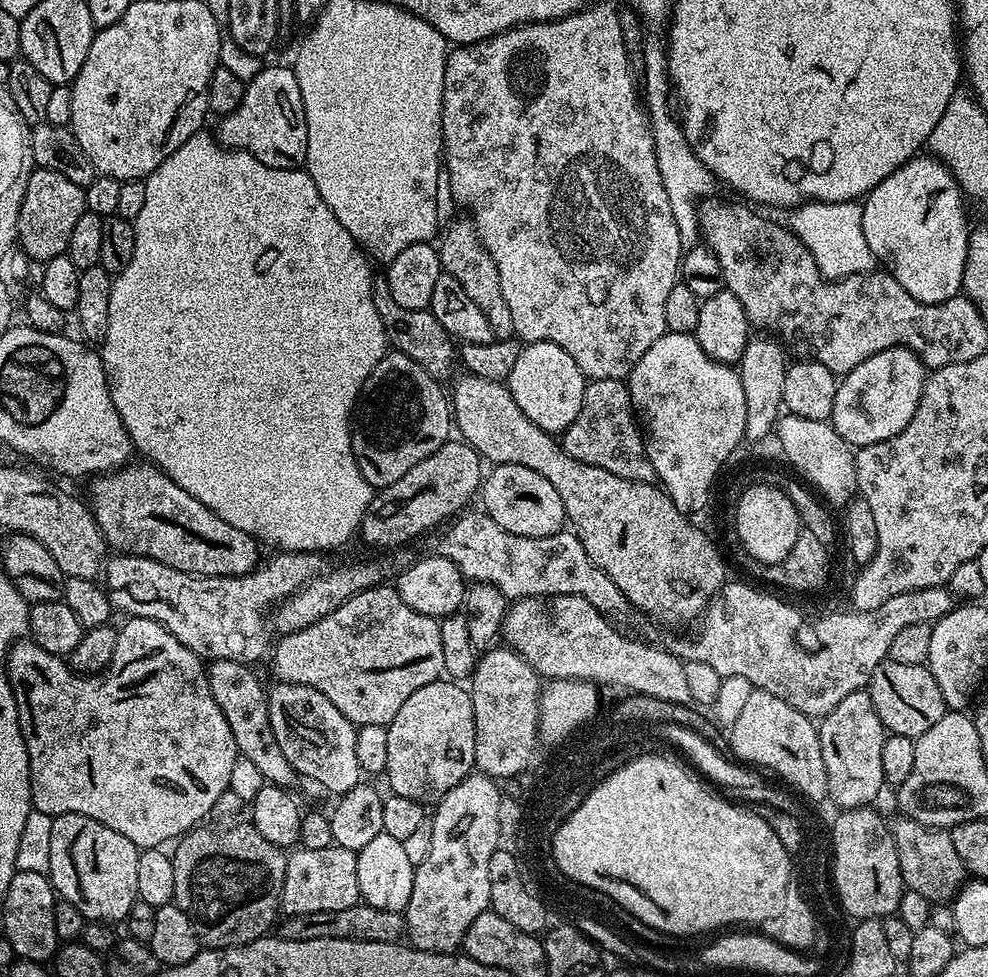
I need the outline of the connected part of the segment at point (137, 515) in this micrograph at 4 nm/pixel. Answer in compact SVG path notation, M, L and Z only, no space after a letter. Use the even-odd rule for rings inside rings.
M140 462L144 464L129 463L123 468L118 468L110 472L97 475L96 480L92 484L92 500L90 499L90 507L92 517L96 519L96 525L102 530L107 547L115 550L120 554L131 554L133 556L148 556L151 560L162 562L166 566L170 566L174 570L182 570L183 572L192 572L196 576L245 576L247 572L255 572L261 563L260 558L261 545L255 536L251 536L248 532L238 530L238 526L230 526L230 522L220 520L214 514L214 510L210 510L206 506L202 506L202 502L198 502L198 498L194 498L190 494L186 494L186 490L182 490L182 486L178 486L161 468L156 467L151 462Z

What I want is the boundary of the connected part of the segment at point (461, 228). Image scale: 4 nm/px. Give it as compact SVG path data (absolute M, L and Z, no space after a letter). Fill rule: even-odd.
M471 219L456 220L439 237L438 251L440 266L450 274L450 278L462 285L466 295L478 305L478 310L486 314L486 322L490 322L490 330L497 340L507 340L516 336L514 318L510 314L510 306L506 306L506 298L502 298L502 282L498 282L498 266L494 266L494 258L486 250L484 243L478 238L476 227Z

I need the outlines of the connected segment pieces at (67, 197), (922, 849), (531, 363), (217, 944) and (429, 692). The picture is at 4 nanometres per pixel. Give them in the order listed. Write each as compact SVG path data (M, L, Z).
M33 167L27 173L24 197L20 200L20 212L16 215L18 248L37 262L65 255L74 225L78 223L78 218L82 218L85 210L84 189L70 182L57 170Z
M900 818L897 824L891 825L891 829L905 889L922 894L922 898L932 904L951 901L966 883L964 863L954 850L951 831L927 828L907 818Z
M550 342L525 343L506 383L514 402L518 402L518 410L522 410L534 426L547 432L563 434L574 418L578 418L578 410L582 410L586 377L562 346L554 346Z
M236 822L231 826L220 826L220 829L197 826L191 832L185 832L183 836L175 841L176 852L171 853L174 862L174 903L190 918L190 922L194 922L194 930L198 934L201 945L208 950L240 948L243 944L249 944L269 935L271 928L268 927L275 922L276 916L278 917L280 912L280 895L282 894L282 886L286 878L286 866L288 865L288 856L285 849L273 844L273 842L268 842L266 838L262 838L262 834L258 832L251 822L240 823Z
M441 678L422 686L422 690L414 690L414 694L406 698L402 710L398 710L398 714L394 714L394 718L386 725L388 737L384 772L393 795L421 804L434 804L441 799L440 792L446 795L457 786L456 780L462 782L467 776L473 775L476 768L475 710L471 691L460 684L463 683L452 678Z

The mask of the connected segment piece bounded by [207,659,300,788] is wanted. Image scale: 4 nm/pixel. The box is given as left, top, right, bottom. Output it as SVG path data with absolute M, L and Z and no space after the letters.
M230 659L213 660L207 669L211 694L230 725L237 751L256 764L267 783L294 787L293 785L300 780L299 773L294 771L282 748L275 743L273 727L270 726L268 692L252 672L253 669L239 660Z

